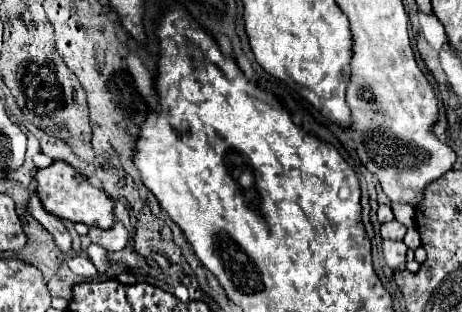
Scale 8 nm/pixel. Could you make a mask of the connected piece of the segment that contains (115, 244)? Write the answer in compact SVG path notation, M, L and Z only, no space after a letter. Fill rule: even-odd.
M116 221L114 227L110 227L110 229L90 227L88 237L92 239L92 243L102 245L106 251L120 251L128 243L128 231L120 221Z

